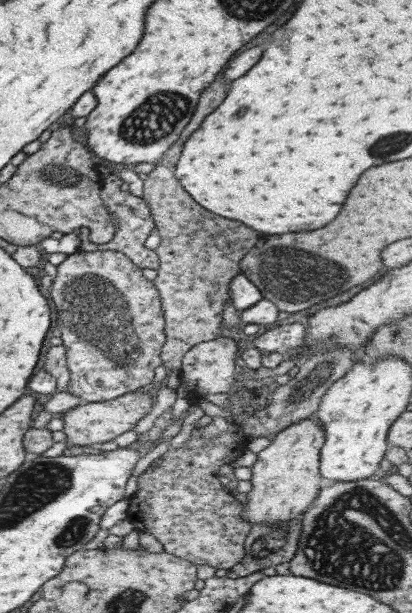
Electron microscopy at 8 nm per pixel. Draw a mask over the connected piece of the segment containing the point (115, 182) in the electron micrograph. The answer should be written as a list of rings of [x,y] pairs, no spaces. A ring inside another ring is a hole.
[[[108,175],[102,179],[101,185],[101,200],[103,206],[111,214],[111,220],[118,225],[118,229],[114,233],[114,237],[108,242],[103,244],[93,244],[88,239],[88,230],[85,227],[78,228],[76,233],[79,238],[80,245],[78,247],[81,252],[89,251],[118,251],[125,254],[135,265],[145,269],[157,269],[159,260],[157,254],[152,249],[144,247],[147,235],[154,229],[154,223],[151,219],[151,214],[148,211],[146,202],[135,195],[131,195],[128,191],[121,191],[119,186],[122,184],[121,179],[116,175]]]

